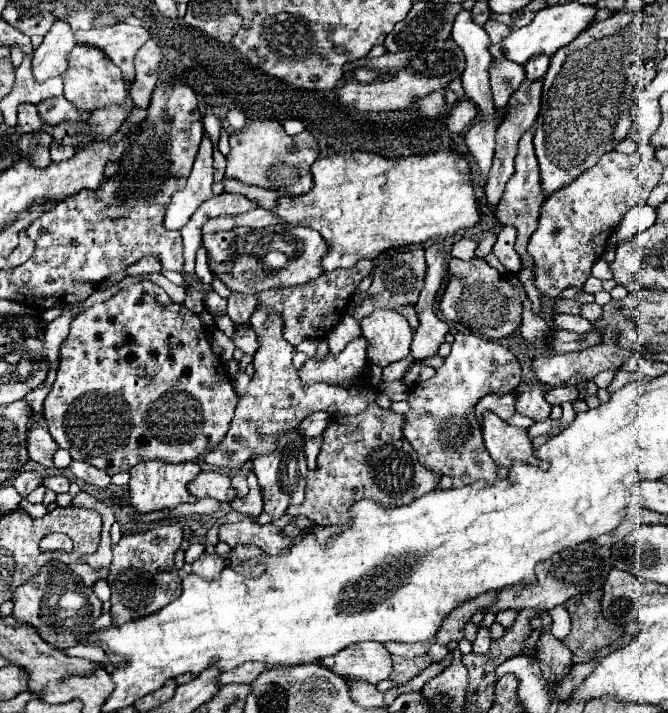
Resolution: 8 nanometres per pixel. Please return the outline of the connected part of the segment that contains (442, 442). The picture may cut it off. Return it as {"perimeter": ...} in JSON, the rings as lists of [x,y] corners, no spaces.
{"perimeter":[[[458,333],[446,363],[436,371],[436,377],[416,385],[408,395],[410,411],[404,415],[404,437],[418,453],[418,461],[438,473],[448,475],[460,485],[486,479],[496,481],[496,463],[488,455],[482,441],[482,425],[474,415],[476,403],[492,391],[516,389],[520,385],[518,359],[496,341],[482,339],[474,333]]]}

